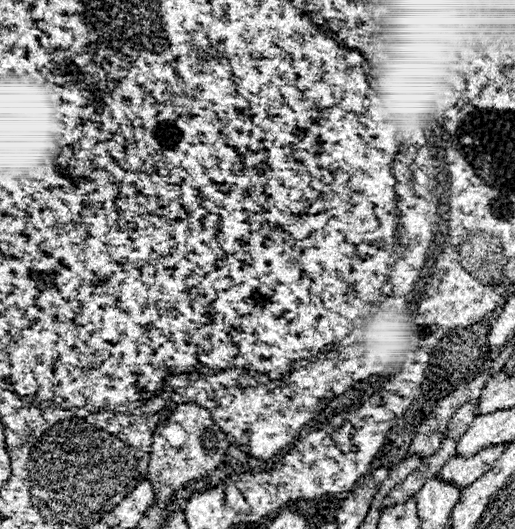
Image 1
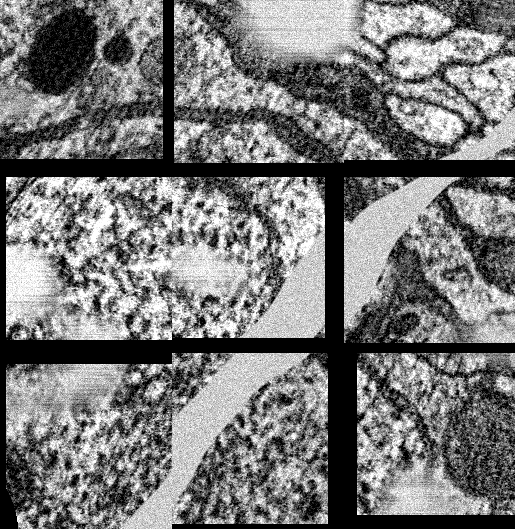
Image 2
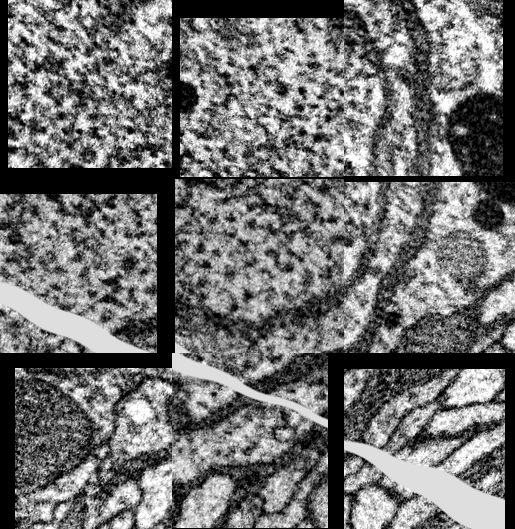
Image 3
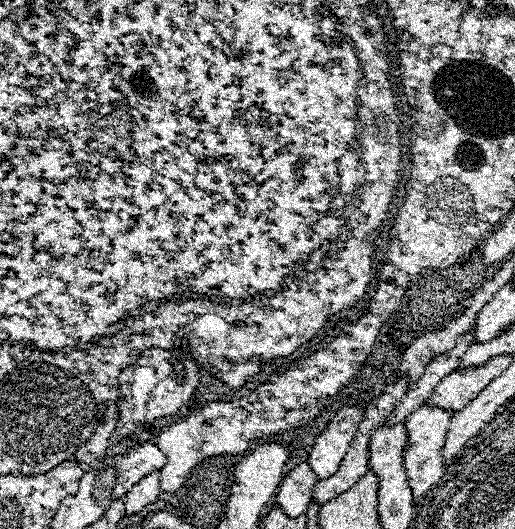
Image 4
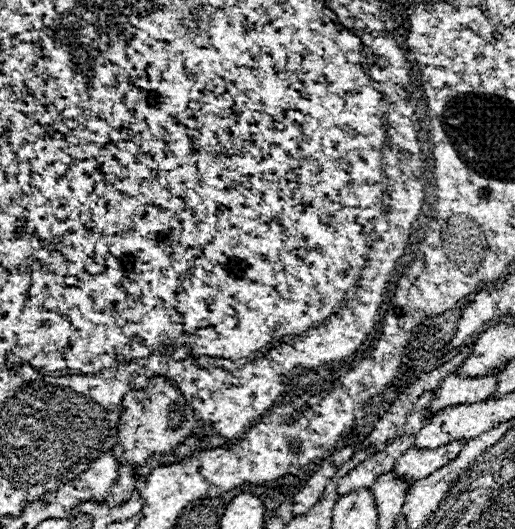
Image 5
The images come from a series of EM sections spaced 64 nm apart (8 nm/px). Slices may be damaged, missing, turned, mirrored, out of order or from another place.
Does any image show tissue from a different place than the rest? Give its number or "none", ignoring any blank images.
none

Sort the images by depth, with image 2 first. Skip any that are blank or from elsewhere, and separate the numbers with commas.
2, 4, 3, 1, 5

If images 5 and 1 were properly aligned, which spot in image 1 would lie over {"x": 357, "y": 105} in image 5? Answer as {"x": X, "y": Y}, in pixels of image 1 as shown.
{"x": 371, "y": 128}

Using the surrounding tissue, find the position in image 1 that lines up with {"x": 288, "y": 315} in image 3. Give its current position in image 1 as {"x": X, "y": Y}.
{"x": 314, "y": 344}

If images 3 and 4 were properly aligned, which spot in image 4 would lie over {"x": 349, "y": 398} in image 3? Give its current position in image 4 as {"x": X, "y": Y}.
{"x": 372, "y": 348}

